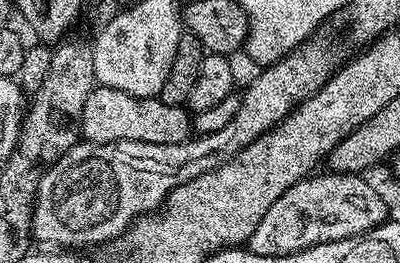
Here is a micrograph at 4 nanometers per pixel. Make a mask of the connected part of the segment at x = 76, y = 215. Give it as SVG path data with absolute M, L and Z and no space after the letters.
M324 31L316 32L307 38L303 44L276 61L258 70L259 74L251 81L247 90L242 90L241 107L237 115L233 115L233 123L221 127L221 131L204 133L194 139L188 139L181 145L154 145L153 143L137 143L136 141L118 141L117 143L93 143L80 140L45 175L39 184L35 196L35 210L31 216L31 232L36 242L44 241L47 247L79 247L75 245L99 245L102 241L122 238L131 228L134 221L154 213L166 202L169 194L181 187L217 169L221 163L233 159L253 139L262 133L268 133L274 125L287 118L287 114L299 104L307 101L336 72L335 41Z

